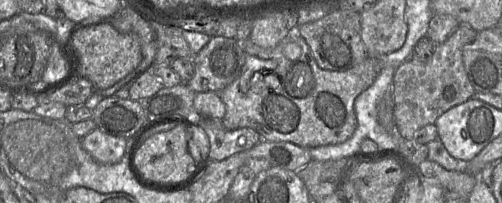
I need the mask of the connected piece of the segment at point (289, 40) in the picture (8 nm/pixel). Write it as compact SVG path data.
M295 27L288 31L288 34L283 38L278 45L273 49L264 49L260 46L254 44L249 38L240 42L240 47L246 53L245 64L243 65L239 76L222 91L219 92L219 95L226 106L226 113L222 119L222 124L227 130L236 130L240 128L251 128L258 132L258 134L266 141L270 142L291 142L300 147L311 149L319 146L325 145L336 145L345 142L348 140L354 133L357 128L357 118L354 111L354 102L355 99L366 89L368 89L375 79L380 74L383 69L383 64L380 58L367 57L360 64L350 68L346 71L329 71L321 69L309 48L305 40L300 36L299 27Z

